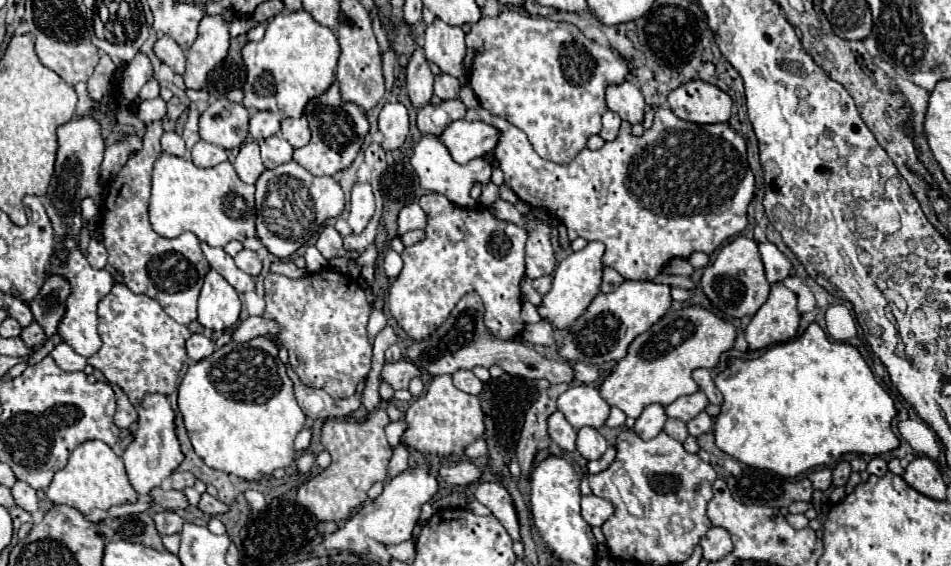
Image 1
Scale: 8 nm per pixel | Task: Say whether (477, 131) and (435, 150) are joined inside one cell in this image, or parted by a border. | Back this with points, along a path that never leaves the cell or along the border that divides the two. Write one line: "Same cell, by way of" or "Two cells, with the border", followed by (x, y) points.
Two cells, with the border (439, 136), (442, 144), (450, 152), (454, 162), (458, 164), (467, 164), (470, 160), (484, 157)

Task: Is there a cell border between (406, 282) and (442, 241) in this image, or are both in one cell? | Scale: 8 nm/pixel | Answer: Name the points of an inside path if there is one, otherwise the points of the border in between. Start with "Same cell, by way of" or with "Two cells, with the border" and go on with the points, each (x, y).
Same cell, by way of (406, 279), (420, 276), (431, 255)

